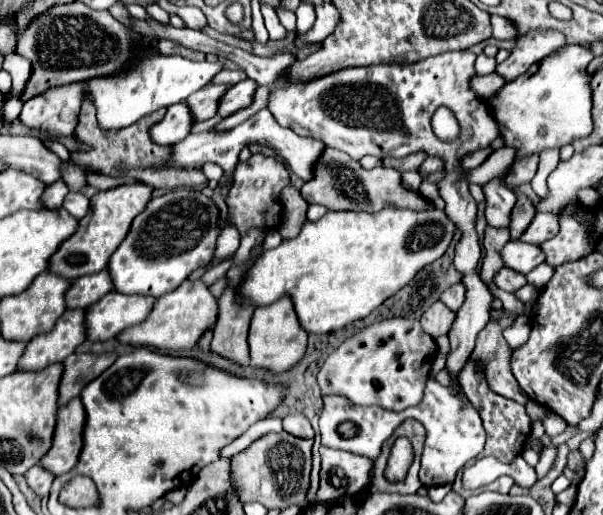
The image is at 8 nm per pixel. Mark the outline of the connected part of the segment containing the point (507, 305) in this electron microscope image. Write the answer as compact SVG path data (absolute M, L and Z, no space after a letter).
M494 283L490 284L488 288L493 296L497 296L496 298L499 298L501 301L503 301L503 308L516 315L524 315L524 303L515 298L512 293L508 293L497 288Z

